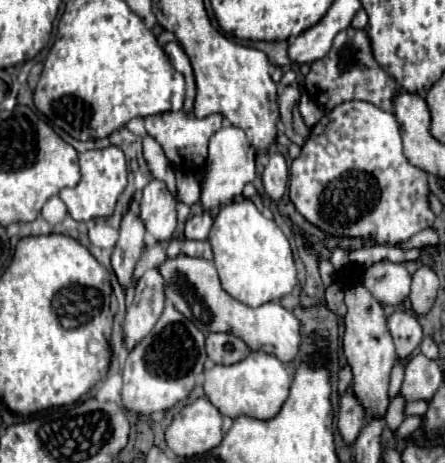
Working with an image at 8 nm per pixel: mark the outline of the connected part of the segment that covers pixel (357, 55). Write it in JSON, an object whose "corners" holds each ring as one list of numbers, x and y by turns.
{"corners":[[351,26,335,36,333,48,327,56,311,64,311,72,305,78,305,88,311,100,327,110,333,110,347,100,363,100,375,104,377,108,383,108,385,112,393,112,393,94,399,90,397,82,387,76,387,72,375,62,367,34]]}

